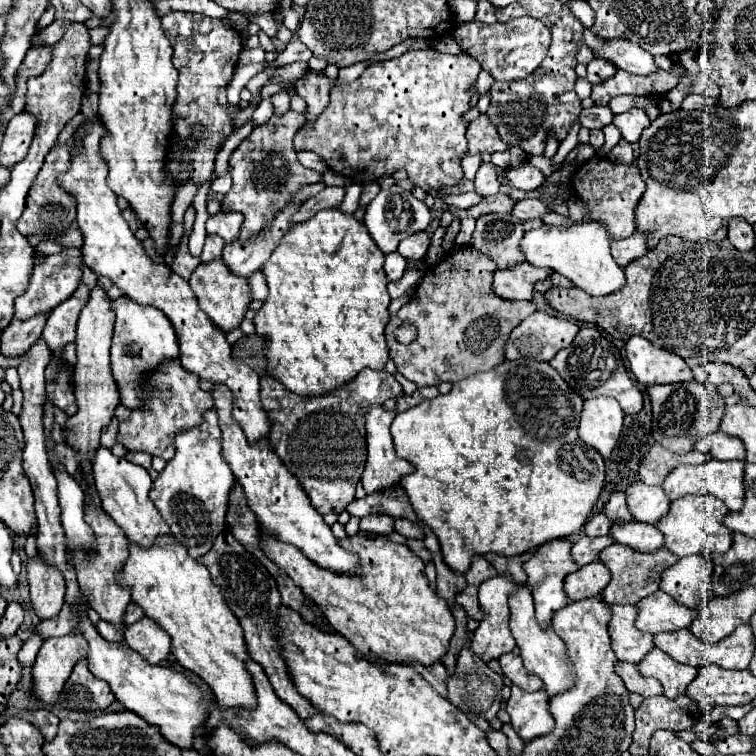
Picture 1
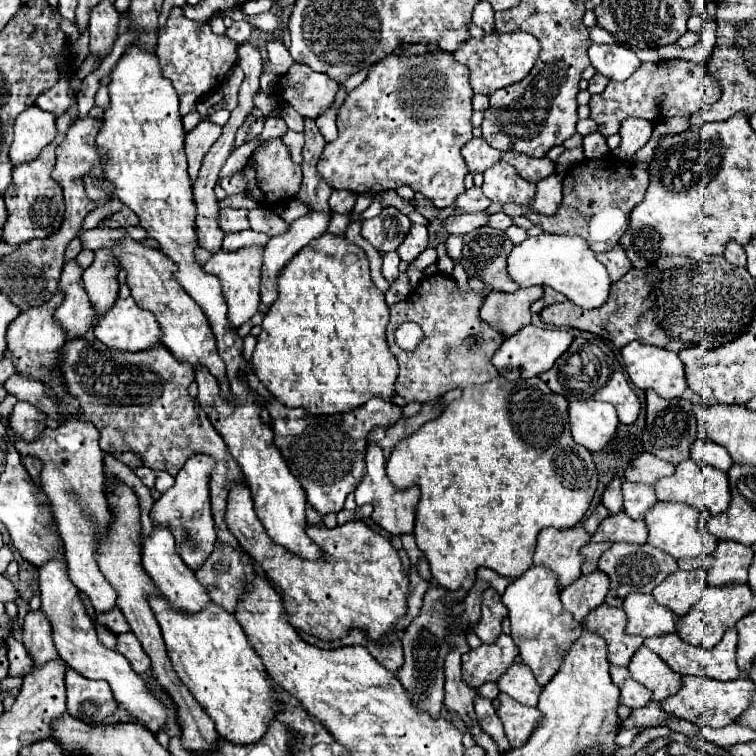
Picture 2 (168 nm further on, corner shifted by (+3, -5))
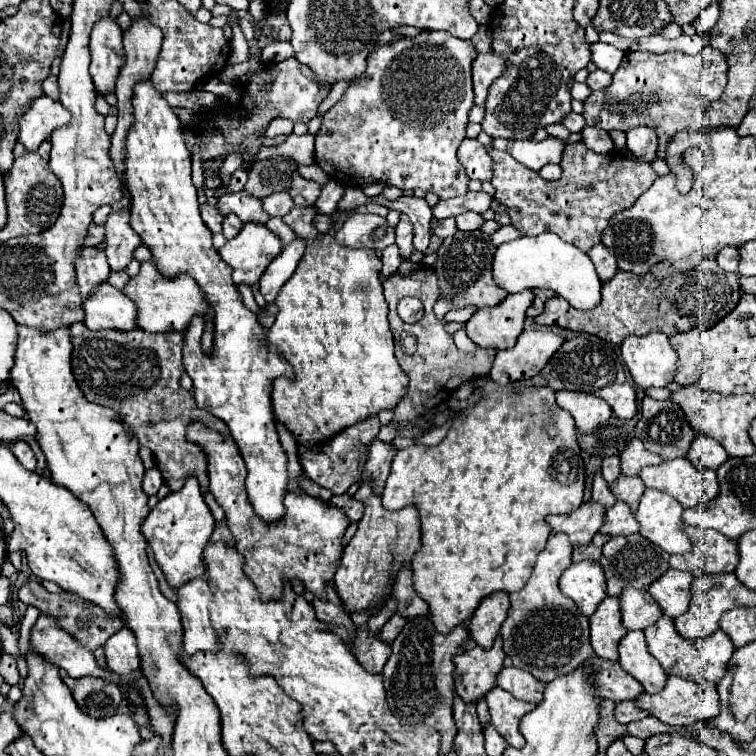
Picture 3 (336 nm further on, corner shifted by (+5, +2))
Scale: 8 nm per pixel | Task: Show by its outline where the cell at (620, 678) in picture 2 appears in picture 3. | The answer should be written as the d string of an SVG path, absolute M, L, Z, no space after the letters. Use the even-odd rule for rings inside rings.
M594 656L592 662L596 670L594 690L600 698L620 702L620 700L634 700L644 692L642 684L634 680L628 672L624 672L618 662L602 660L598 656Z

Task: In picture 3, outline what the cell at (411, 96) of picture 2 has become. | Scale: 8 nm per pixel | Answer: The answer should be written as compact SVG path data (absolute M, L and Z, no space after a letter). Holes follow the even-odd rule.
M420 32L418 36L414 38L400 38L400 40L394 40L392 44L384 44L384 46L378 46L370 56L368 56L368 68L364 72L364 76L350 84L350 88L342 94L342 98L324 114L322 118L322 126L320 126L320 132L316 134L316 152L314 152L314 158L316 158L316 164L332 178L336 180L338 184L342 186L356 186L356 188L362 188L366 184L372 184L372 182L382 182L382 184L388 184L388 186L396 186L396 188L402 188L402 190L416 190L416 188L422 188L424 192L434 192L438 194L442 200L446 198L454 198L454 196L462 196L468 192L468 174L466 170L462 168L462 164L458 162L456 158L456 150L460 146L460 142L466 138L466 126L468 126L468 112L474 104L474 92L472 92L472 62L474 58L478 56L472 40L460 40L448 32Z

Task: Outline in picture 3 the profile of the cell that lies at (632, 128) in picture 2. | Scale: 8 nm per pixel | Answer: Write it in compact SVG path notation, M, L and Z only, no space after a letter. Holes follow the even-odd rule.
M634 128L626 134L628 142L626 148L640 160L644 162L654 162L656 160L656 150L658 150L658 138L654 130L646 128Z

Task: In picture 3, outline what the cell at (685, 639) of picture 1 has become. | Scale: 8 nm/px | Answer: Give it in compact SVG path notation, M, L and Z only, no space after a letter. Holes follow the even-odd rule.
M664 614L660 616L656 624L648 626L644 634L648 638L648 652L662 664L668 676L674 674L674 676L694 680L694 682L718 682L724 676L728 660L732 658L735 650L729 636L722 629L708 637L698 638L698 640L682 638L676 632L674 622Z

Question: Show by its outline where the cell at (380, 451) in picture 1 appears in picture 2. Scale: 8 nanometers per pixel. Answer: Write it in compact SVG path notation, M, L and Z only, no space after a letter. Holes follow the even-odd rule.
M370 443L366 451L366 475L356 487L356 503L358 505L372 503L374 505L372 519L380 527L384 527L388 533L402 535L402 533L412 533L414 529L414 507L418 503L418 495L420 495L420 489L416 485L410 485L406 489L398 489L392 485L392 481L386 475L386 457L382 447L378 443Z

